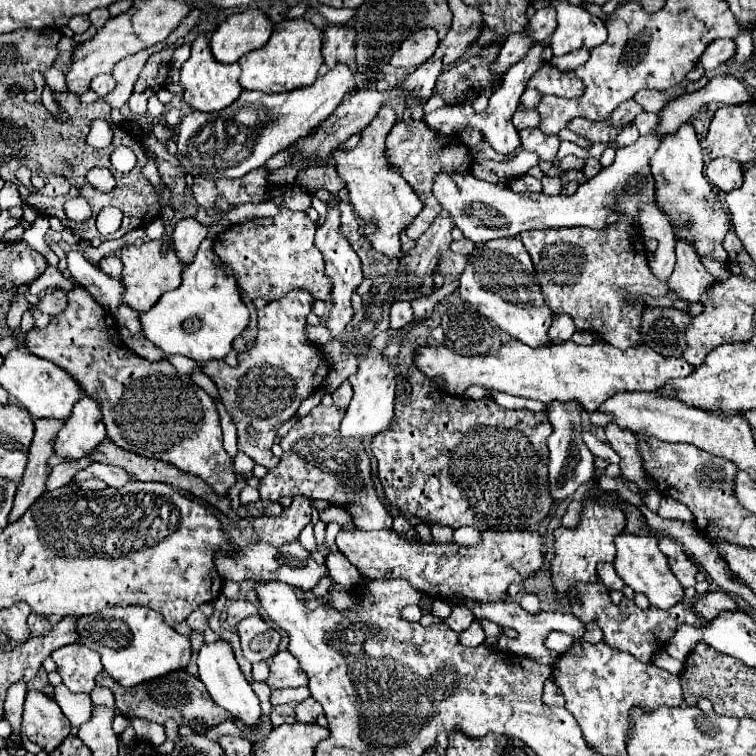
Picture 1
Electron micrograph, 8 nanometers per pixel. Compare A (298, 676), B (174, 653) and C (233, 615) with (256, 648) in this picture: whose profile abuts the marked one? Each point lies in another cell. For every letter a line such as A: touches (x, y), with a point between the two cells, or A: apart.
A: touches (273, 655)
B: apart
C: touches (246, 617)

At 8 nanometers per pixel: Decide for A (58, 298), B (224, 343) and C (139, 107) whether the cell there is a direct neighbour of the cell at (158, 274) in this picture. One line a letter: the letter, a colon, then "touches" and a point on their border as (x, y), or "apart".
A: apart
B: touches (166, 291)
C: apart

